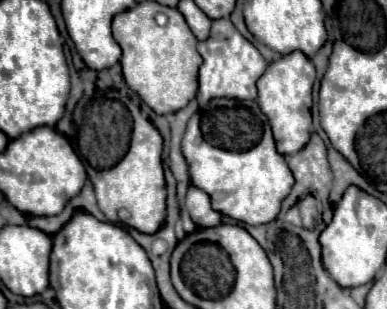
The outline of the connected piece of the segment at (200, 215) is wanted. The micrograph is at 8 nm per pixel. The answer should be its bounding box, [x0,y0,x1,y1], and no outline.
[186,185,222,229]

